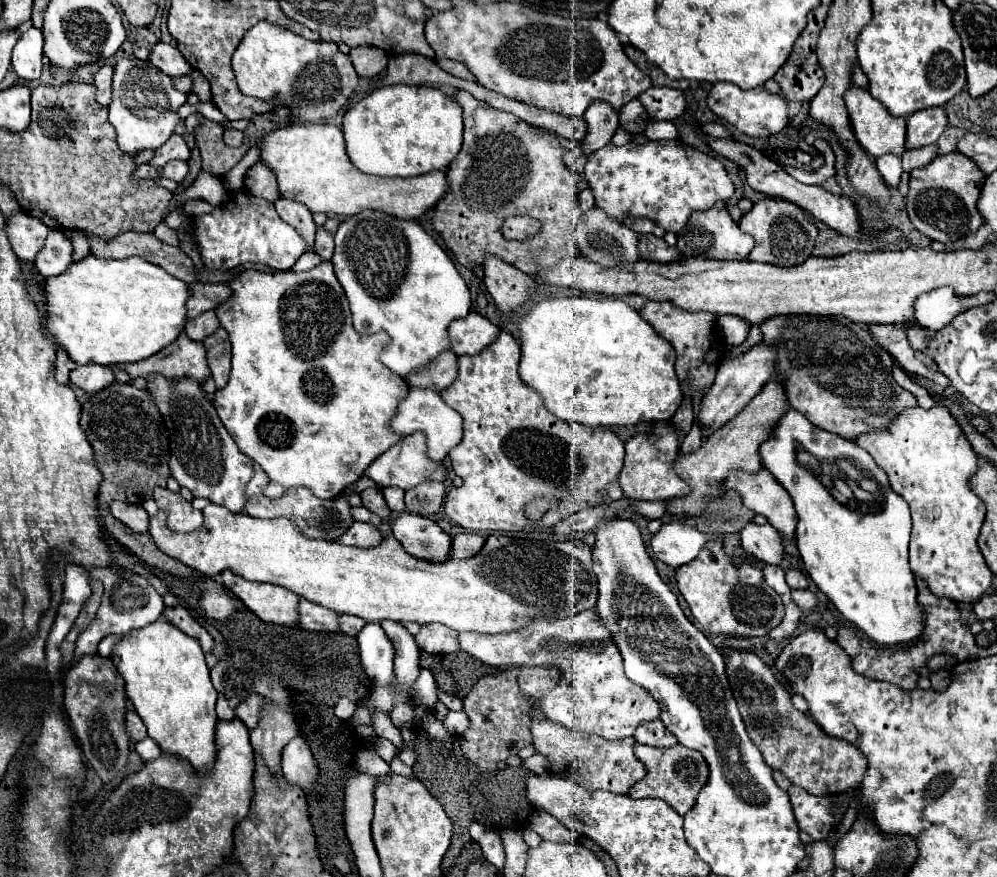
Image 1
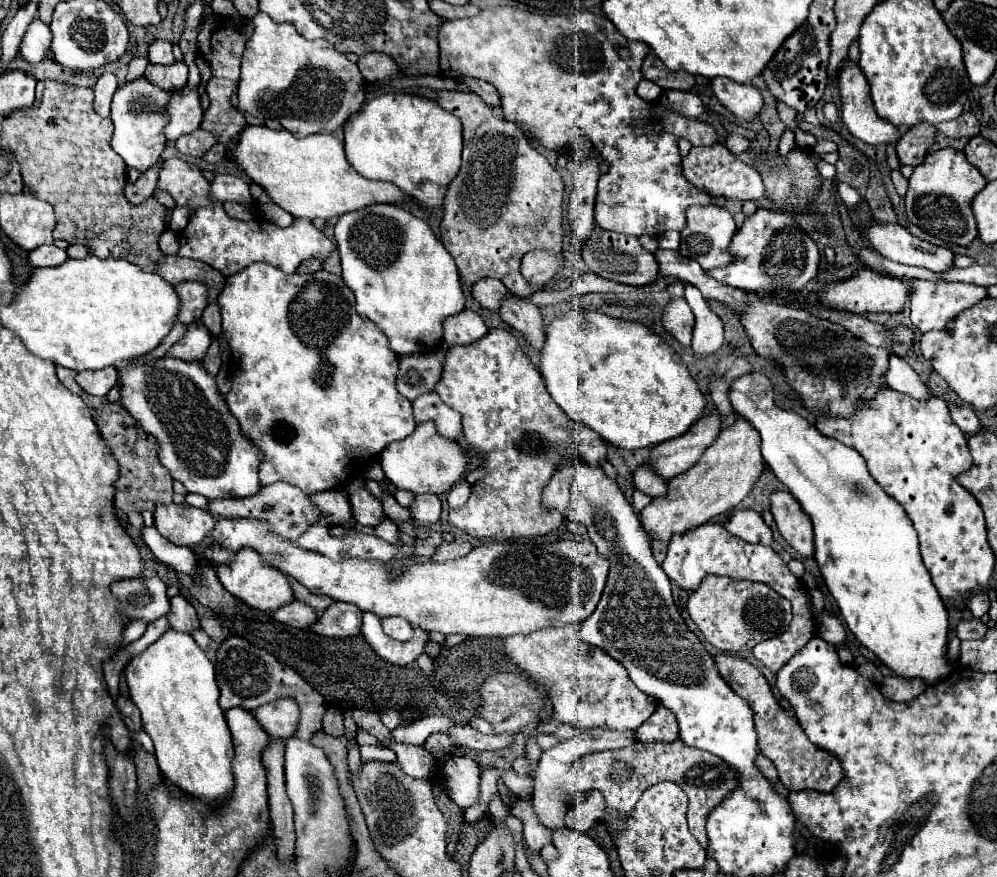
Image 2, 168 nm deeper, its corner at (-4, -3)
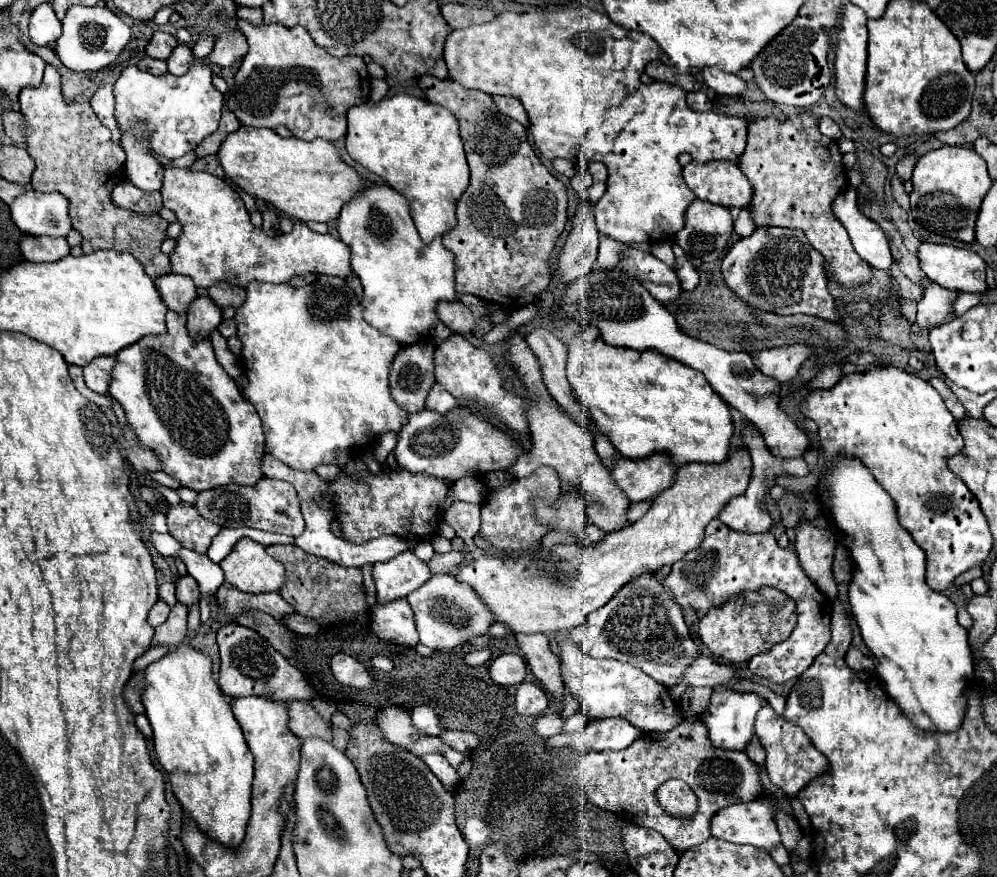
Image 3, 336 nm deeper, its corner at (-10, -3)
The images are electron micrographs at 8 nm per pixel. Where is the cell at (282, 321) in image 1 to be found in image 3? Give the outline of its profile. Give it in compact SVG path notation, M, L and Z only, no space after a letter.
M320 275L314 283L306 285L306 287L292 287L288 283L282 285L272 285L272 283L250 283L246 287L246 301L236 309L234 321L238 327L236 337L242 341L242 367L244 373L248 377L248 385L244 387L242 395L248 403L252 403L262 419L264 425L264 433L266 433L266 453L274 455L276 459L280 459L282 463L286 463L288 467L296 469L296 471L316 471L318 465L322 463L334 463L338 465L338 453L348 453L352 455L354 451L364 451L368 445L372 445L380 435L384 433L400 433L400 429L408 423L410 413L404 411L390 393L390 369L394 363L396 353L400 351L400 343L396 343L394 339L388 339L386 335L382 335L380 331L376 331L372 325L368 325L362 317L364 307L360 305L358 297L354 295L352 289L348 289L346 281L340 277L326 277Z

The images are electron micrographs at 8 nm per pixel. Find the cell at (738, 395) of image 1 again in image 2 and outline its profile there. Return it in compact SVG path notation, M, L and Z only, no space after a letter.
M714 411L712 415L706 415L698 423L694 423L694 427L682 437L656 445L644 463L650 465L662 479L668 481L684 473L688 467L692 467L700 459L702 451L710 443L714 443L718 433L720 433L720 413Z

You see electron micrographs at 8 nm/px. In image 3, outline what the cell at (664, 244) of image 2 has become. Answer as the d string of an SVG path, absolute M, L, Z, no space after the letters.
M672 241L672 251L674 251L674 255L676 255L676 273L678 273L678 279L680 279L680 283L682 283L682 289L684 291L692 291L696 285L698 285L698 279L700 279L700 275L696 275L696 271L694 271L694 267L690 265L690 261L688 261L688 257L684 255L684 251L680 251L680 247Z

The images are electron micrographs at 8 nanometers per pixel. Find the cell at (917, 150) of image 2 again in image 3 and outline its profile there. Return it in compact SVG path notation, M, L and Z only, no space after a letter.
M904 155L898 163L896 163L896 173L900 179L908 181L912 177L912 171L914 171L914 165L916 165L916 155Z

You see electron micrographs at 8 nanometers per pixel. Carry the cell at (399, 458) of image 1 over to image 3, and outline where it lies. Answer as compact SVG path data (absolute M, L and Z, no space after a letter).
M428 409L410 415L410 421L402 427L394 449L398 465L408 473L426 473L446 483L506 469L520 453L524 451L508 433L492 427L480 415L472 415L466 409L456 409L456 415L436 415L436 411Z

